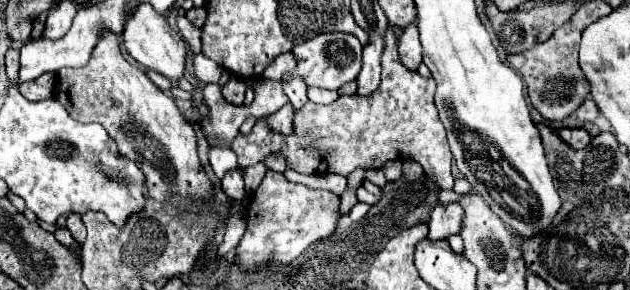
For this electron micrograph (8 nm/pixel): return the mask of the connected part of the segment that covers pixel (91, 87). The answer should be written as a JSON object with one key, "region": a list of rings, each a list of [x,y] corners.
{"region":[[[101,33],[93,55],[83,69],[57,71],[55,91],[55,99],[75,121],[101,123],[105,127],[121,155],[143,171],[147,195],[151,199],[165,201],[173,195],[211,195],[211,183],[197,157],[197,137],[191,123],[181,115],[173,97],[163,93],[143,71],[123,57],[115,33]]]}

